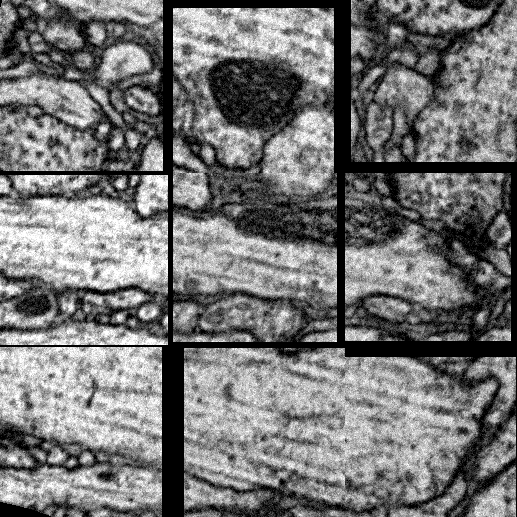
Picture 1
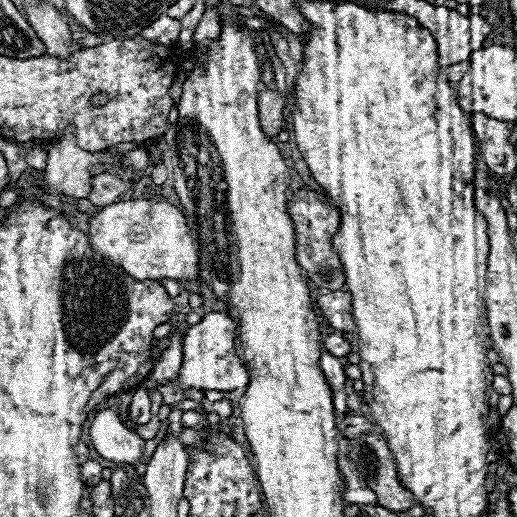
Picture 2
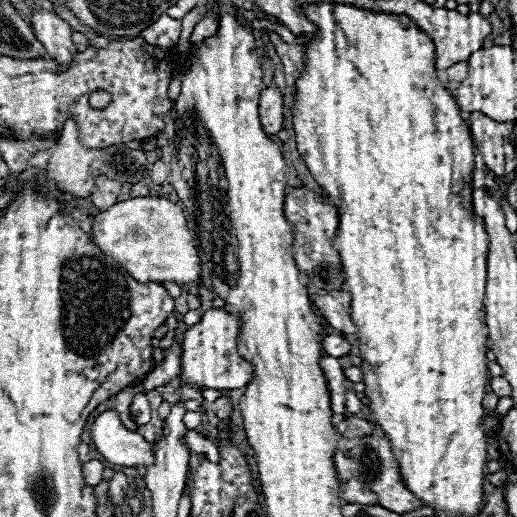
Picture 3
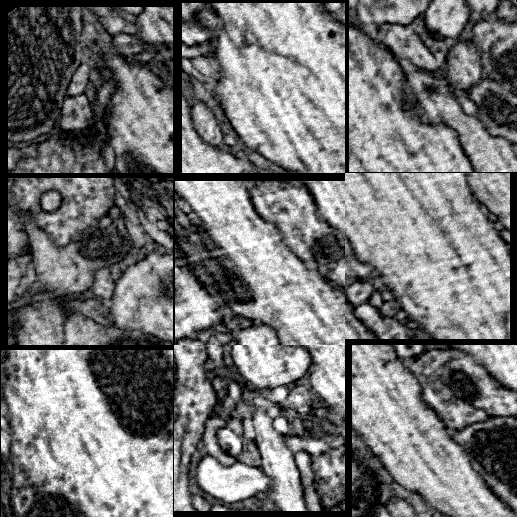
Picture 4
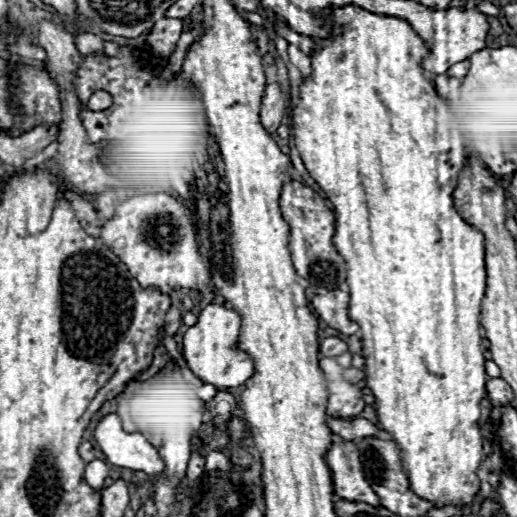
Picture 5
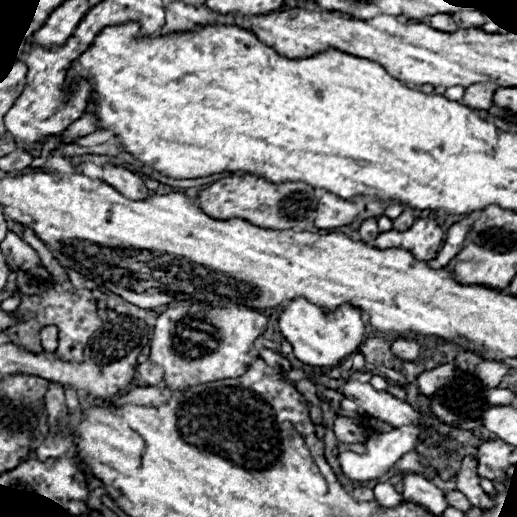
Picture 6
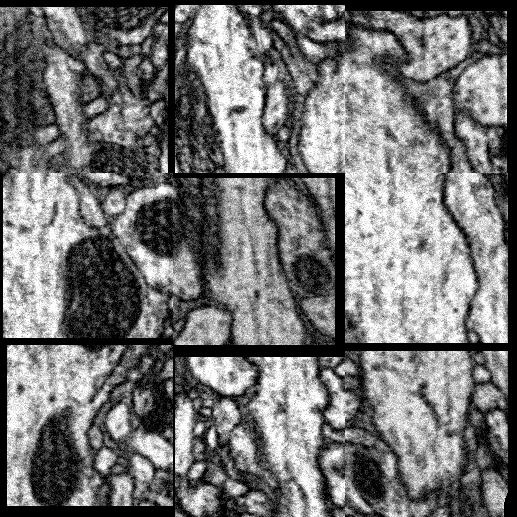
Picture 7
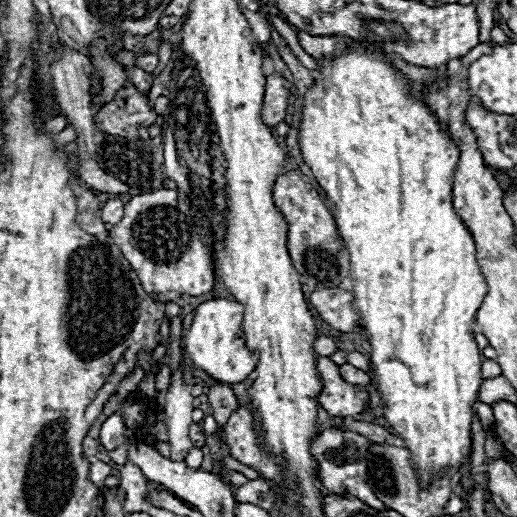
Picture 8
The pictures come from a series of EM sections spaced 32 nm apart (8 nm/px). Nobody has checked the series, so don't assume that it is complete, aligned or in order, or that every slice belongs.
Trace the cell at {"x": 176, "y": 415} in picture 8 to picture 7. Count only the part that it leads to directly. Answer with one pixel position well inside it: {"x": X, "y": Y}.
{"x": 180, "y": 431}

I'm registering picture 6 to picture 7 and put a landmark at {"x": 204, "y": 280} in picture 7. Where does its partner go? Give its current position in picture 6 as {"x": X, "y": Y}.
{"x": 254, "y": 305}

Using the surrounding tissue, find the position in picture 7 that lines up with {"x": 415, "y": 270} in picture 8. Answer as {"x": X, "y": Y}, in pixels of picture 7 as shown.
{"x": 406, "y": 268}

